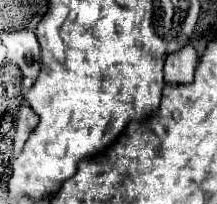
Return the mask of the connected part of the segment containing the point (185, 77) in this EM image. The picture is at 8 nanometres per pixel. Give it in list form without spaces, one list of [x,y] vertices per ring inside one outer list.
[[[192,45],[172,53],[164,65],[164,81],[168,85],[188,85],[194,81],[194,71],[198,65],[198,55]]]

